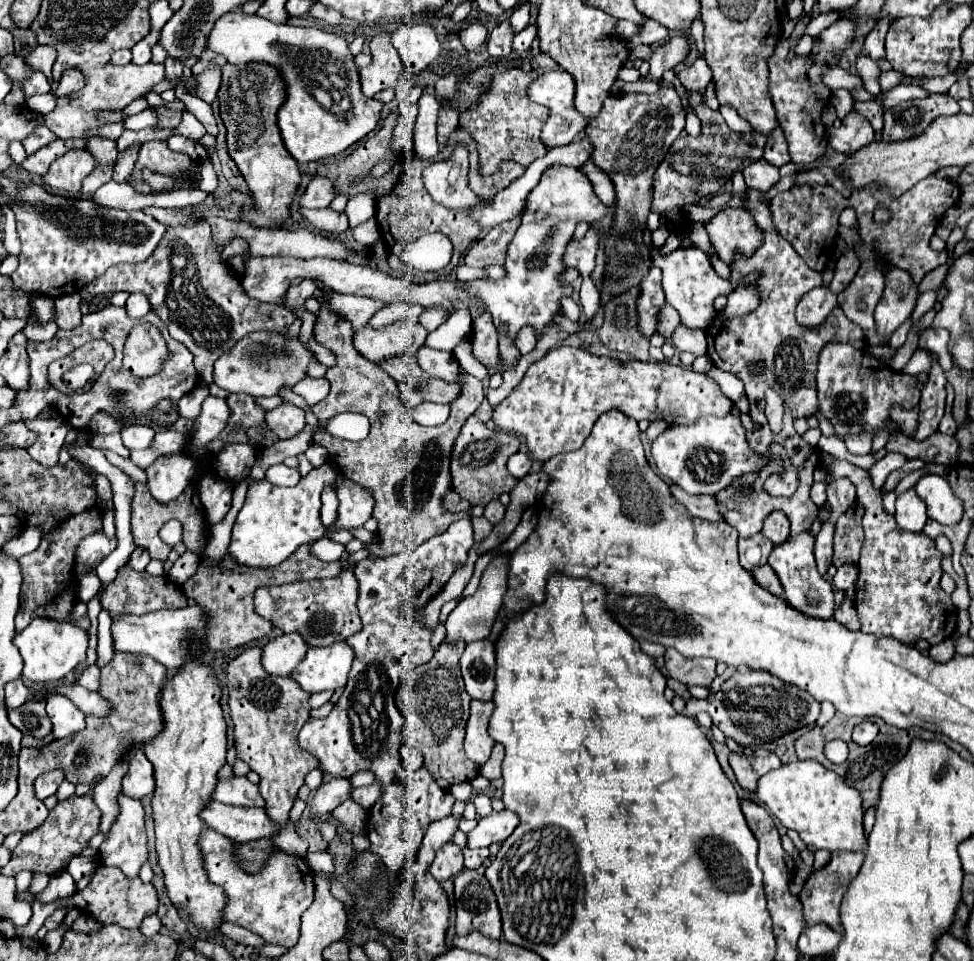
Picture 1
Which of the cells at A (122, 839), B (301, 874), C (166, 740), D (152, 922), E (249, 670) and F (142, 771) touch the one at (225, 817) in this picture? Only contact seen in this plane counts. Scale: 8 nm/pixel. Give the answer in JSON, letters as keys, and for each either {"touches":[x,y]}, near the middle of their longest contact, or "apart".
{"A":"apart","B":{"touches":[223,834]},"C":{"touches":[201,813]},"D":"apart","E":{"touches":[272,818]},"F":"apart"}

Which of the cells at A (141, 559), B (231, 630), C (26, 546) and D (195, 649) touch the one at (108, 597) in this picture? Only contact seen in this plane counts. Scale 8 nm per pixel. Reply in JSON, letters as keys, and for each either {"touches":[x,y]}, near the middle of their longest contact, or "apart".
{"A":{"touches":[133,569]},"B":{"touches":[183,592]},"C":"apart","D":{"touches":[131,614]}}

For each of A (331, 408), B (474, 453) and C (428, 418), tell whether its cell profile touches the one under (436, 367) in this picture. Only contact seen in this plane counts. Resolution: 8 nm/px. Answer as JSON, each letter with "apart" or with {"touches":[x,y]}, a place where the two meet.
{"A":{"touches":[458,375]},"B":"apart","C":"apart"}

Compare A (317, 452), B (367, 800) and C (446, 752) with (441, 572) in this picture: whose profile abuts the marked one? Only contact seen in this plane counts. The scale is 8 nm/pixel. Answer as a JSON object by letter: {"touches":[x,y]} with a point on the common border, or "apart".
{"A":"apart","B":{"touches":[380,788]},"C":{"touches":[400,680]}}

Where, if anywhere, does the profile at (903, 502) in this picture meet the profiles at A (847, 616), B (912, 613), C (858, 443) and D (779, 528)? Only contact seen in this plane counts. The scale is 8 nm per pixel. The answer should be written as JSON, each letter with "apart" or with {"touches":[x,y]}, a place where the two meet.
{"A":"apart","B":{"touches":[902,528]},"C":"apart","D":"apart"}

